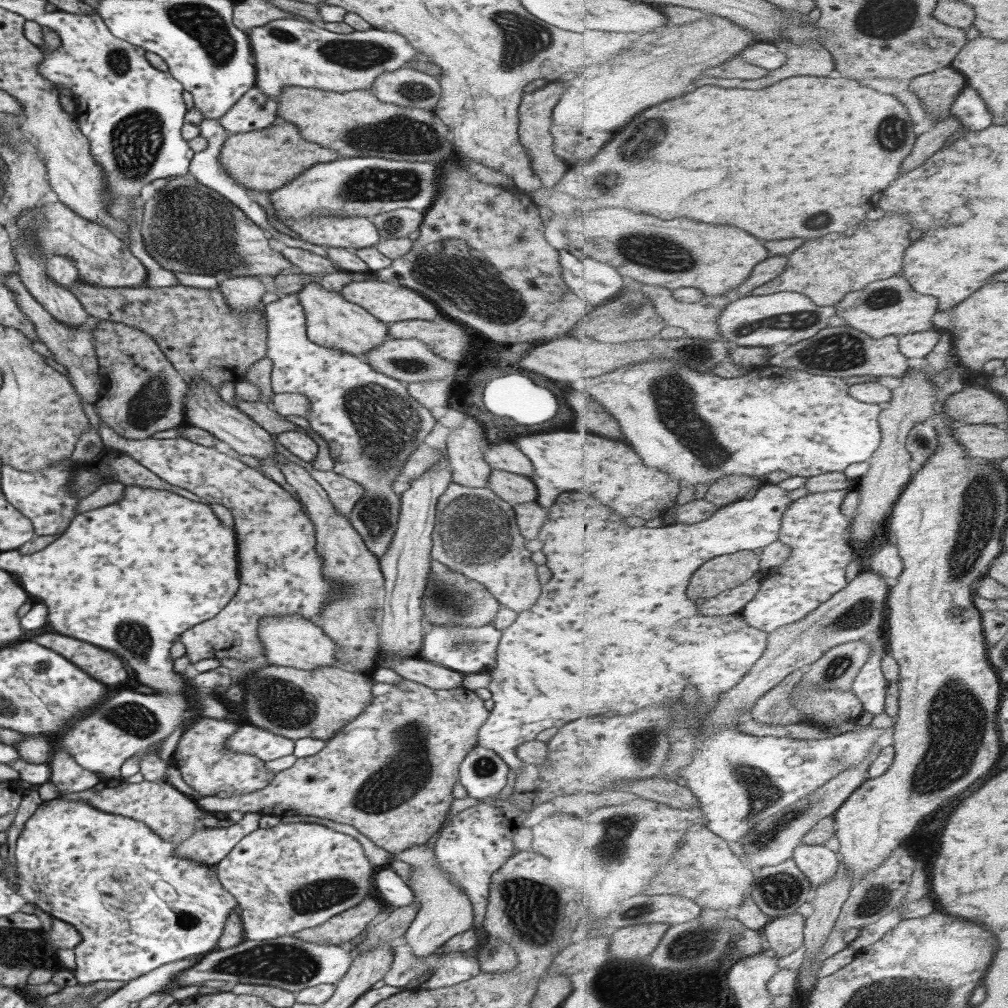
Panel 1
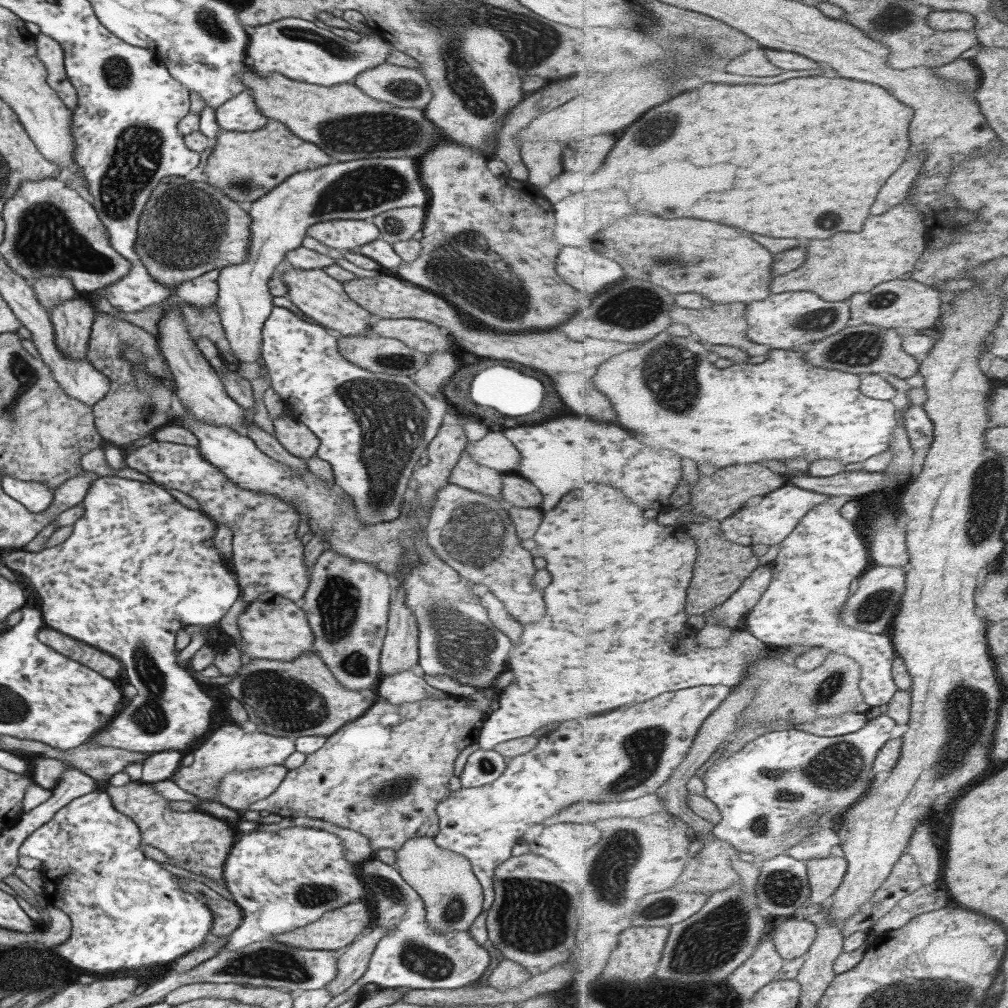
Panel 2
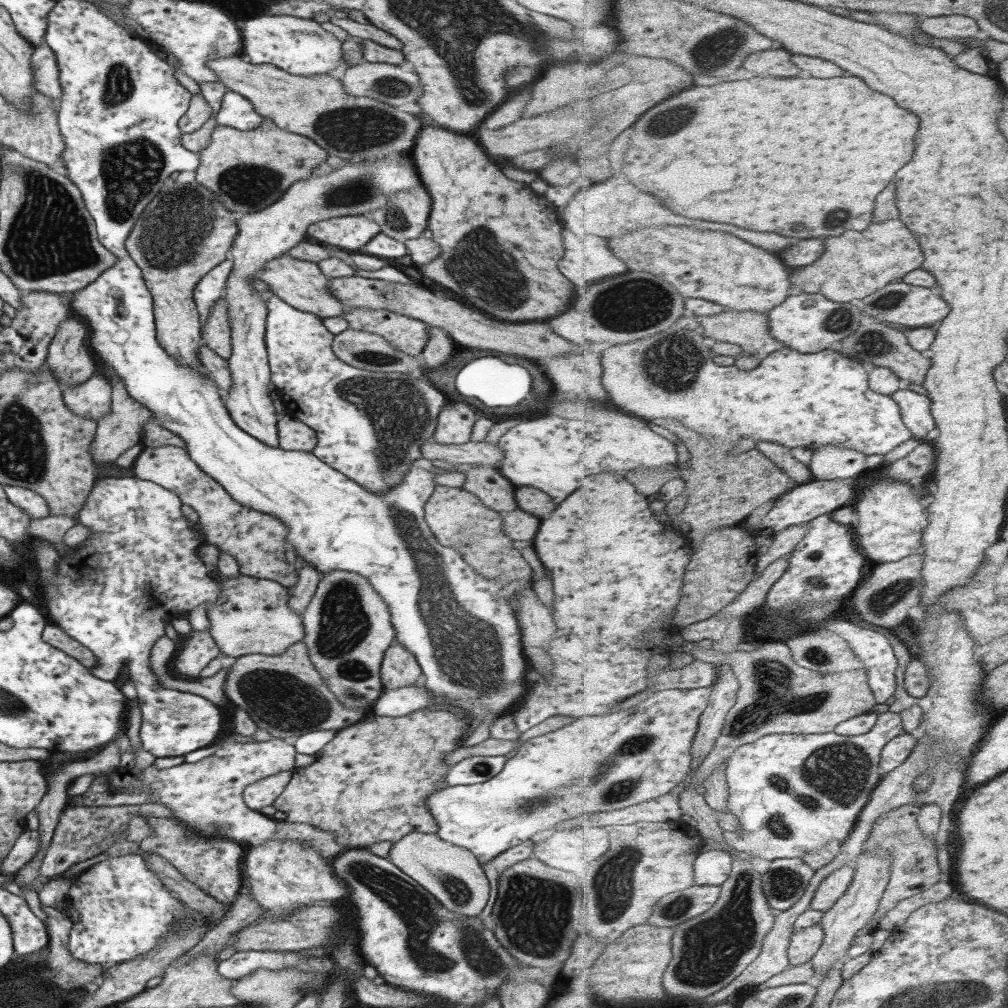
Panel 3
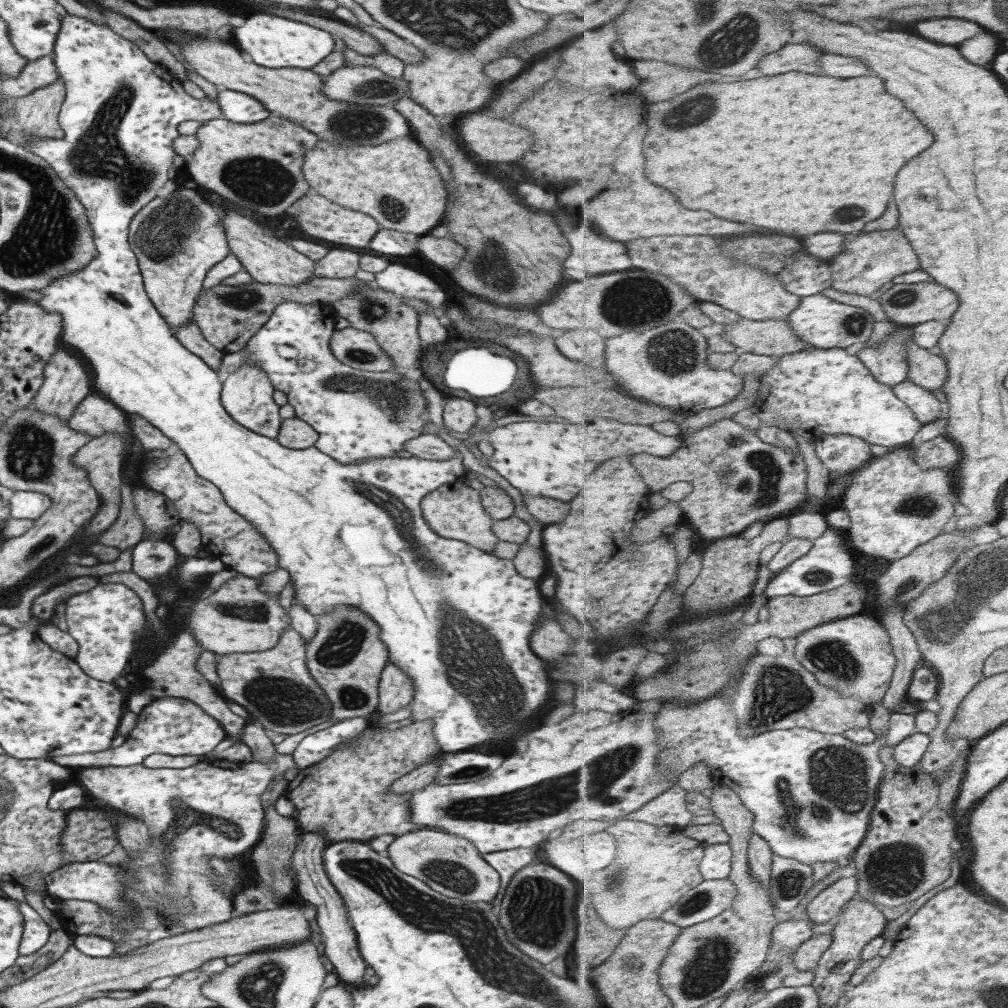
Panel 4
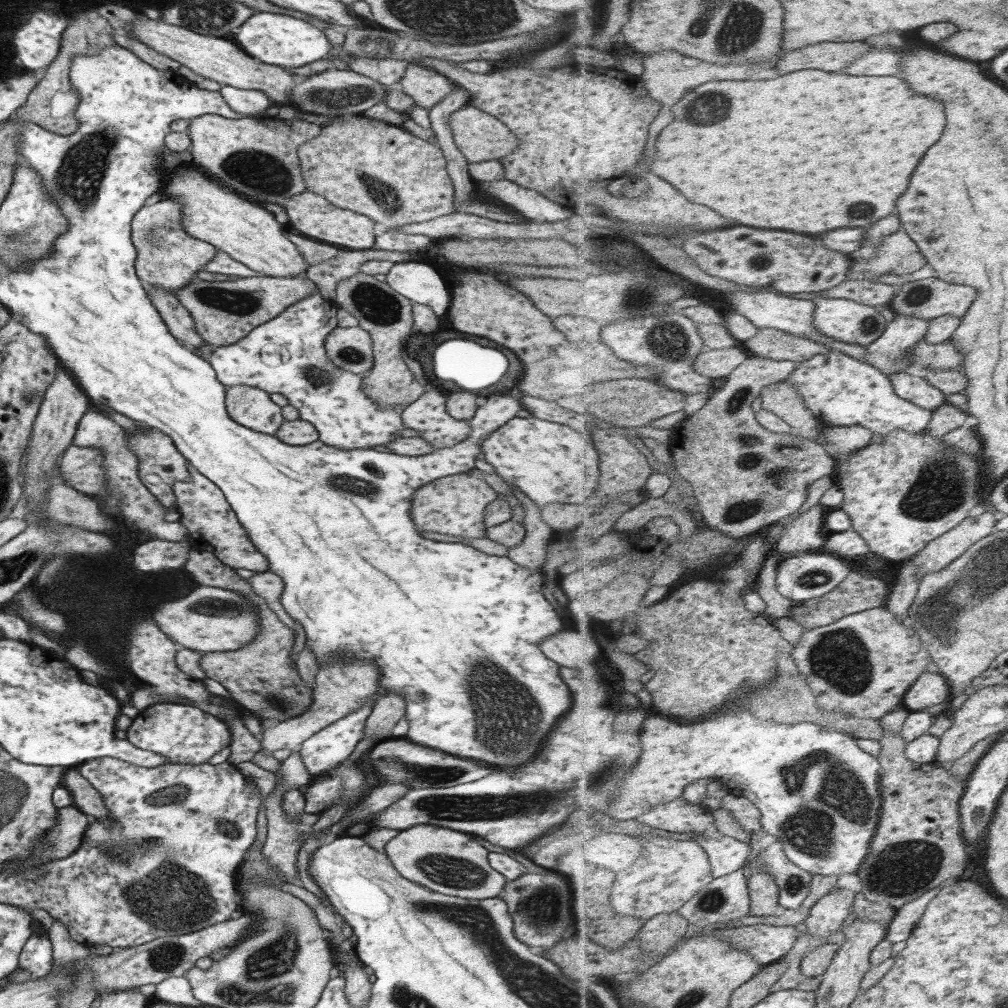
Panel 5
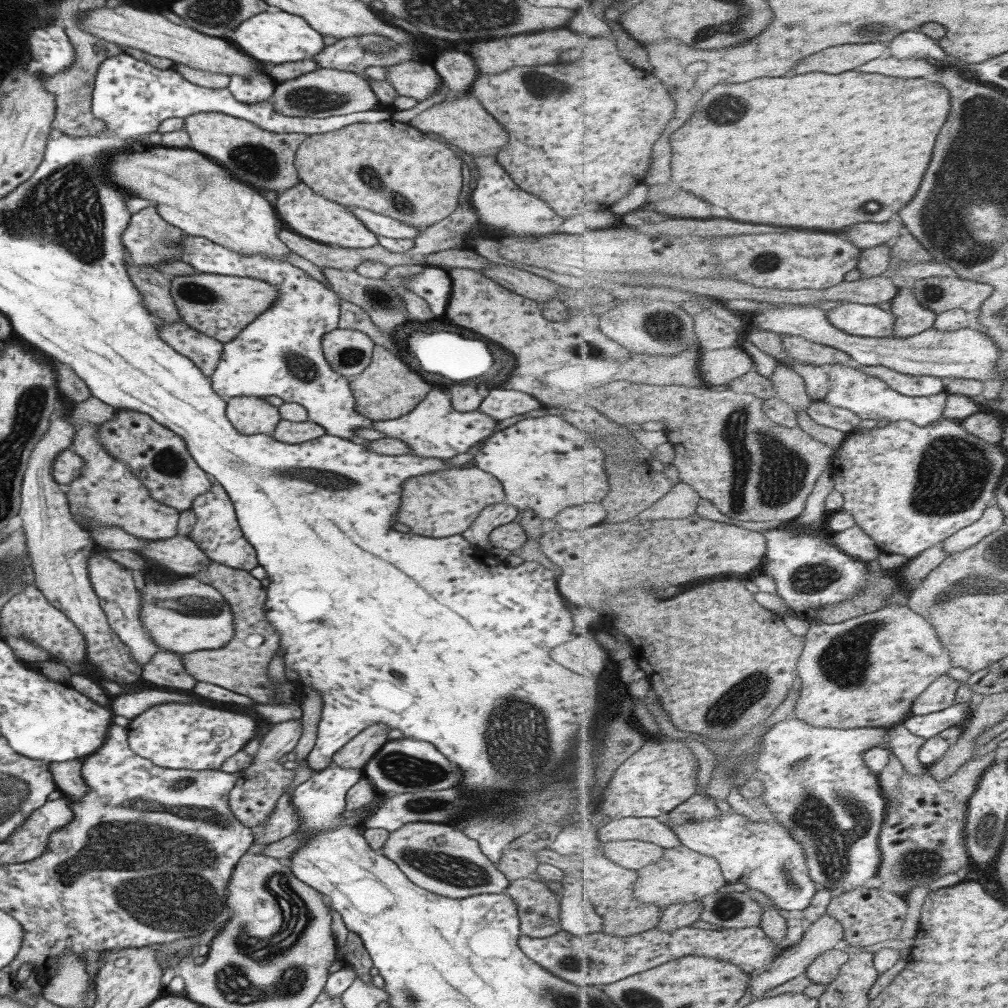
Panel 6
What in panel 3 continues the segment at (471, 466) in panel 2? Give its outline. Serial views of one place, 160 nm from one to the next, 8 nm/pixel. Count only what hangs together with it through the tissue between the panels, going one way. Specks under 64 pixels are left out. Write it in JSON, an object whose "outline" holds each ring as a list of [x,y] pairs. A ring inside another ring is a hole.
{"outline":[[[481,465],[471,467],[463,474],[466,479],[461,488],[475,494],[483,506],[502,515],[517,508],[514,501],[515,486],[497,468]]]}

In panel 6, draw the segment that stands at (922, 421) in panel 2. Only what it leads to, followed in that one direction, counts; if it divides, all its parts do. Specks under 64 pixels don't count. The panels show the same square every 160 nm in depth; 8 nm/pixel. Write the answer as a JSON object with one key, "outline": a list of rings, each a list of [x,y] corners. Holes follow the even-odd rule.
{"outline":[[[855,364],[857,370],[877,376],[883,380],[891,389],[905,396],[933,396],[945,391],[943,379],[933,376],[911,376],[903,374],[887,367],[870,367]]]}

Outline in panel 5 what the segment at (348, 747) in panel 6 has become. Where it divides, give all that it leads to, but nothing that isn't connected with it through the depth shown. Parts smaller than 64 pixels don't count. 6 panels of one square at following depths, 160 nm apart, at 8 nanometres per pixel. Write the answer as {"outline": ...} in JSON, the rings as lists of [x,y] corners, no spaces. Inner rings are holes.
{"outline":[[[383,691],[366,719],[364,737],[371,737],[376,743],[388,738],[396,722],[404,717],[403,704],[403,699],[398,694]]]}

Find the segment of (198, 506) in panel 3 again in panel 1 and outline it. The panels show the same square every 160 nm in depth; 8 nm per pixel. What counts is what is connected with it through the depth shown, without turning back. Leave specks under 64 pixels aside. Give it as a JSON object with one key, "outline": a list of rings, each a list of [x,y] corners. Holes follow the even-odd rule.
{"outline":[[[102,422],[99,424],[98,435],[105,447],[135,459],[135,462],[153,472],[155,476],[159,476],[163,482],[192,492],[207,505],[215,503],[225,506],[231,512],[233,522],[235,522],[232,530],[235,530],[236,556],[239,558],[237,560],[238,589],[233,598],[213,618],[193,625],[180,634],[180,641],[185,647],[184,654],[189,658],[189,663],[193,664],[206,658],[262,660],[262,644],[259,642],[257,630],[258,622],[263,617],[299,615],[316,622],[315,618],[322,613],[322,606],[340,595],[340,590],[332,582],[322,579],[322,560],[315,552],[315,528],[306,513],[301,510],[300,502],[295,501],[288,491],[265,477],[264,473],[251,463],[218,452],[214,447],[201,446],[181,437],[174,439],[125,438],[115,434],[111,427],[105,426]]]}

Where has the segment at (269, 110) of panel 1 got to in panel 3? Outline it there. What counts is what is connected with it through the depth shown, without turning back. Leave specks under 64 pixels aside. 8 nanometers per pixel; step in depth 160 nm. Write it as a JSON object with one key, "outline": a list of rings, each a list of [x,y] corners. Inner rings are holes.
{"outline":[[[226,90],[219,101],[219,109],[214,114],[217,125],[246,131],[257,128],[263,119],[254,111],[252,104],[236,92]]]}

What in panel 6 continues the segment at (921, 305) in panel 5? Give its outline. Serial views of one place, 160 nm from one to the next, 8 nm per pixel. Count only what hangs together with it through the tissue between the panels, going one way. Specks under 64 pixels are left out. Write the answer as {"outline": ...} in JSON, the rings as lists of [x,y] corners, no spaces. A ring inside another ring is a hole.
{"outline":[[[932,277],[916,281],[913,290],[919,304],[941,314],[961,308],[969,313],[981,310],[983,302],[995,292],[993,285],[962,279],[961,277]]]}

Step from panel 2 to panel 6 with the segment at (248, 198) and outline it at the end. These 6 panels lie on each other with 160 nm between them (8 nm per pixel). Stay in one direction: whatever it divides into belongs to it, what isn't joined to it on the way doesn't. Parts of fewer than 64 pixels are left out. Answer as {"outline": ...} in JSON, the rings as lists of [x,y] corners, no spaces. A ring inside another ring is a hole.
{"outline":[[[202,112],[184,118],[183,129],[190,140],[189,148],[221,165],[239,182],[258,192],[281,192],[300,182],[294,165],[295,151],[307,134],[275,133],[259,128],[241,118],[228,117],[216,112]]]}

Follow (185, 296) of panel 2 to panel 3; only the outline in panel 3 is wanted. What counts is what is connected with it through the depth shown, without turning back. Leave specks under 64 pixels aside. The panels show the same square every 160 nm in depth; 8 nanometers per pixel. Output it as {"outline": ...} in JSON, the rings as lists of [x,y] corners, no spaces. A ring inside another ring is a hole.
{"outline":[[[224,259],[209,270],[193,287],[193,304],[198,316],[199,331],[203,328],[204,322],[207,322],[211,307],[221,296],[221,288],[225,287],[229,273],[231,273],[231,260]]]}

